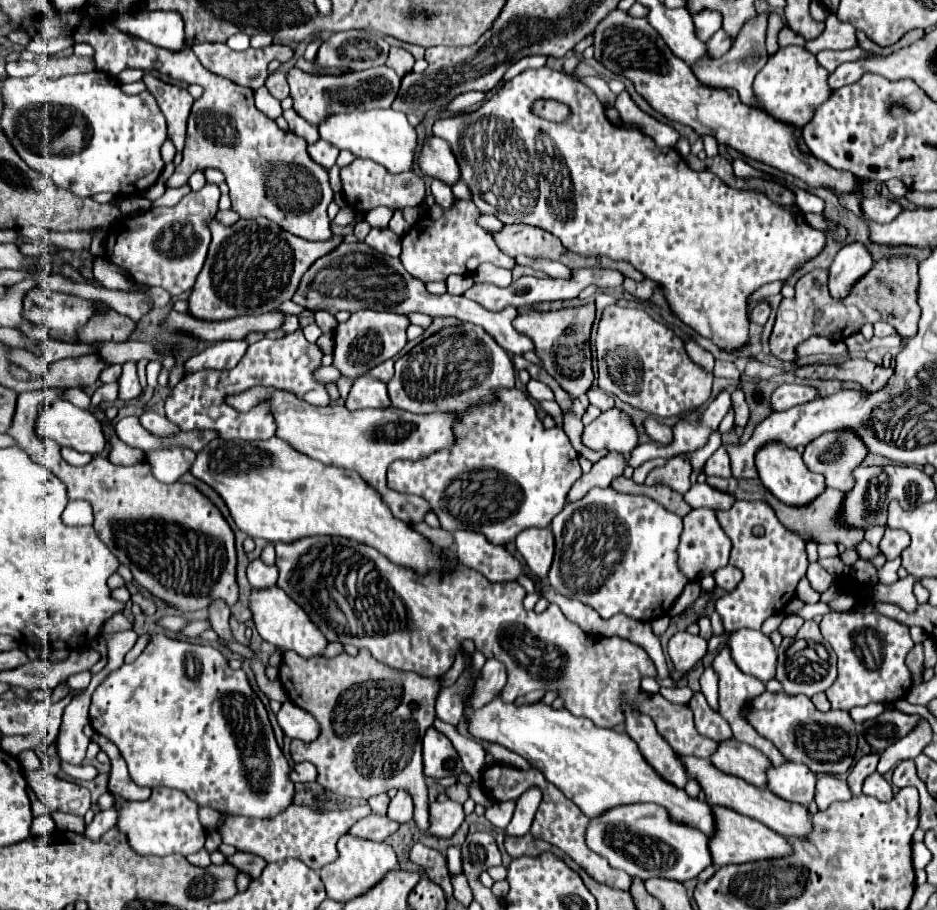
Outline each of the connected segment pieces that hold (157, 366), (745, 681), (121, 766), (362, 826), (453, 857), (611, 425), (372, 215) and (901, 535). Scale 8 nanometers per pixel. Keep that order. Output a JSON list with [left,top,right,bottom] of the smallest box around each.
[[146,360,162,388],[712,648,784,766],[92,734,152,800],[348,814,398,842],[446,846,462,874],[582,408,638,452],[366,208,392,230],[878,528,908,560]]

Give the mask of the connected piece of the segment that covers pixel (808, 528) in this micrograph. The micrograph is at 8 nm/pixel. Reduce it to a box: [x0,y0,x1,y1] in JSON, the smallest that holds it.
[706,478,864,548]

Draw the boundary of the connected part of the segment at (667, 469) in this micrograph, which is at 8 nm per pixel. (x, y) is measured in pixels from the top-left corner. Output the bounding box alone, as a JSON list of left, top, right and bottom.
[646,454,690,494]

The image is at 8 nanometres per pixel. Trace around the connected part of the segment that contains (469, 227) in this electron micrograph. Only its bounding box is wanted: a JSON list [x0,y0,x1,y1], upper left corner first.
[400,200,514,282]

